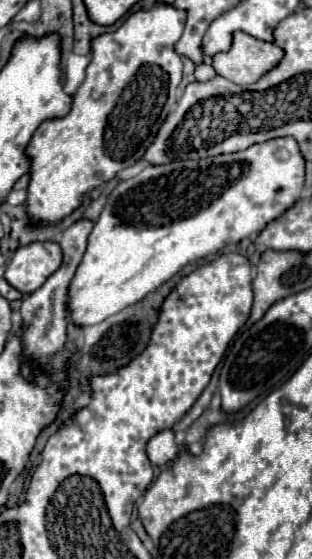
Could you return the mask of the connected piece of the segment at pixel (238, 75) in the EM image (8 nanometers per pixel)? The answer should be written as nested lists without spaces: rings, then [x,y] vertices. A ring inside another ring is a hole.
[[[237,31],[233,35],[231,51],[219,53],[213,57],[213,67],[217,75],[239,83],[255,83],[273,67],[283,61],[285,51],[275,43],[263,43],[259,39],[251,39],[251,35]]]

